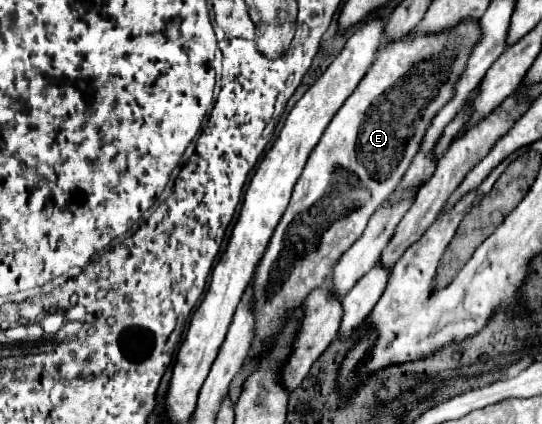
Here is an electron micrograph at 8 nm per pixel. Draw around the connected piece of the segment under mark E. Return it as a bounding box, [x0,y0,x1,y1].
[253,18,481,358]

